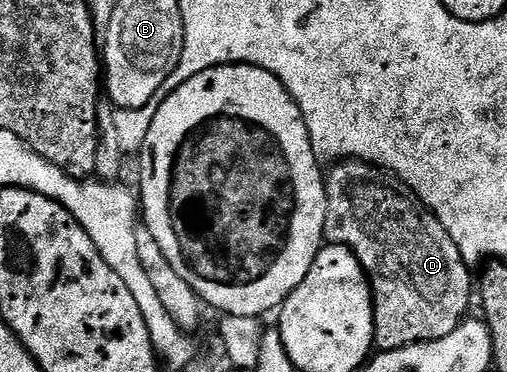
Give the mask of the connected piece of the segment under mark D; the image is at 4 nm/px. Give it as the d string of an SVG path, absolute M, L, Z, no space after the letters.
M344 159L336 165L332 170L327 170L324 190L326 191L326 223L324 224L325 238L333 245L344 245L358 259L358 263L362 263L364 273L368 277L368 283L372 286L372 307L374 313L374 345L377 350L401 349L407 345L413 345L419 341L437 341L446 335L450 335L450 331L454 331L460 326L460 322L469 316L468 300L474 297L474 277L471 277L470 267L462 259L462 255L458 251L458 247L454 243L454 239L450 239L450 235L446 231L446 227L442 227L442 223L438 223L438 219L421 203L410 191L410 187L406 187L399 181L397 177L391 173L377 169L375 165L368 164L367 161L357 161L355 159Z

